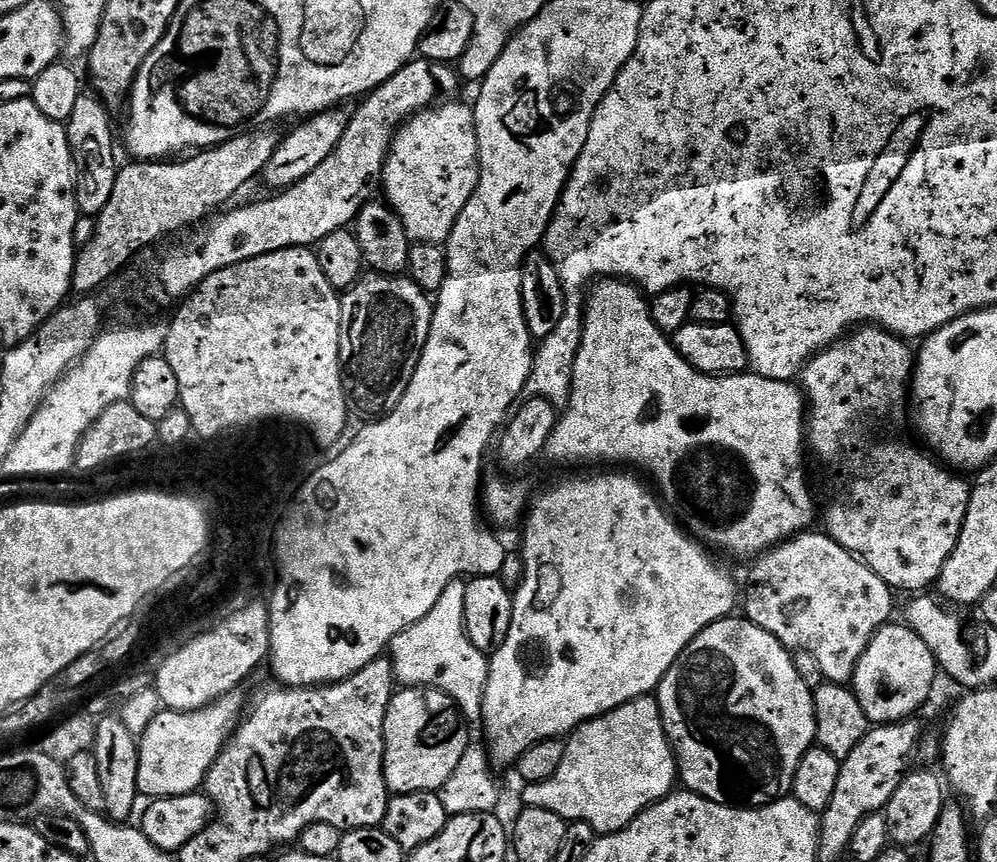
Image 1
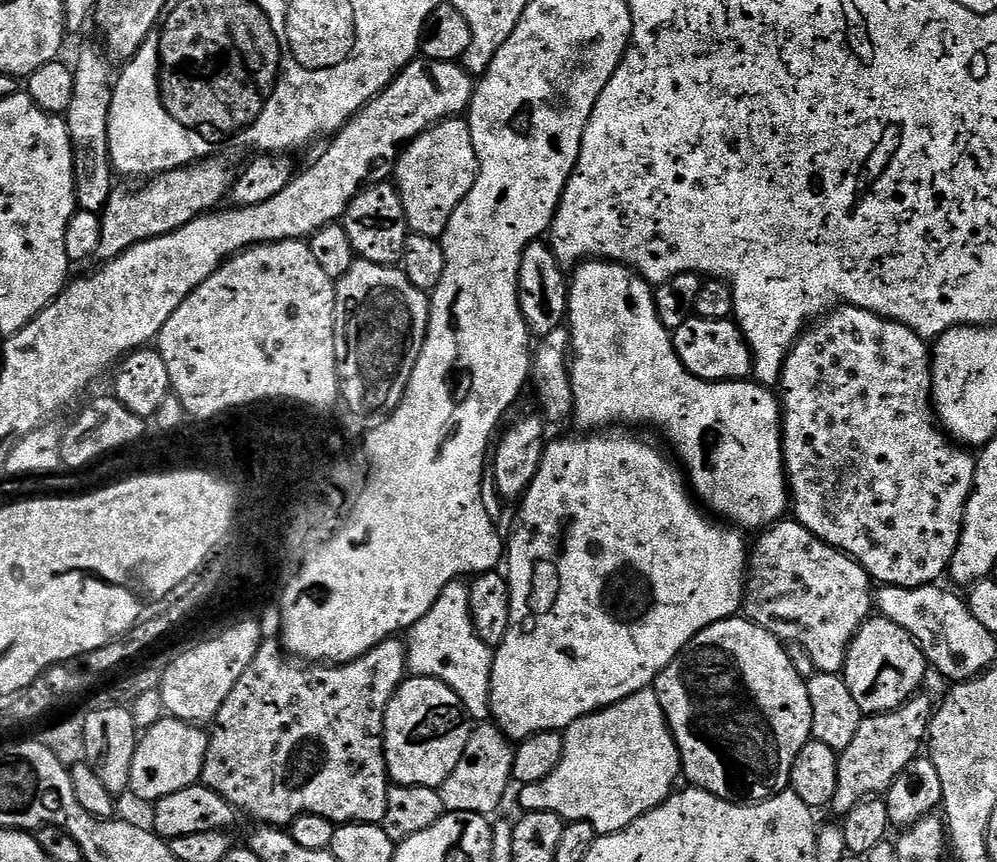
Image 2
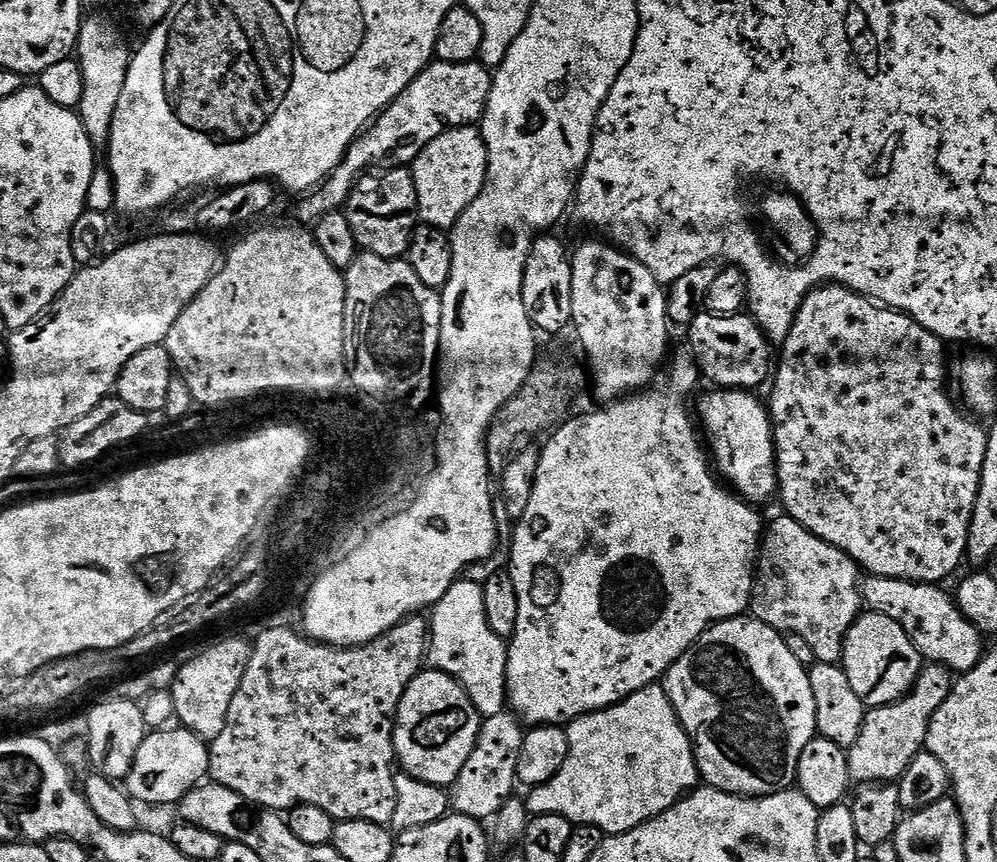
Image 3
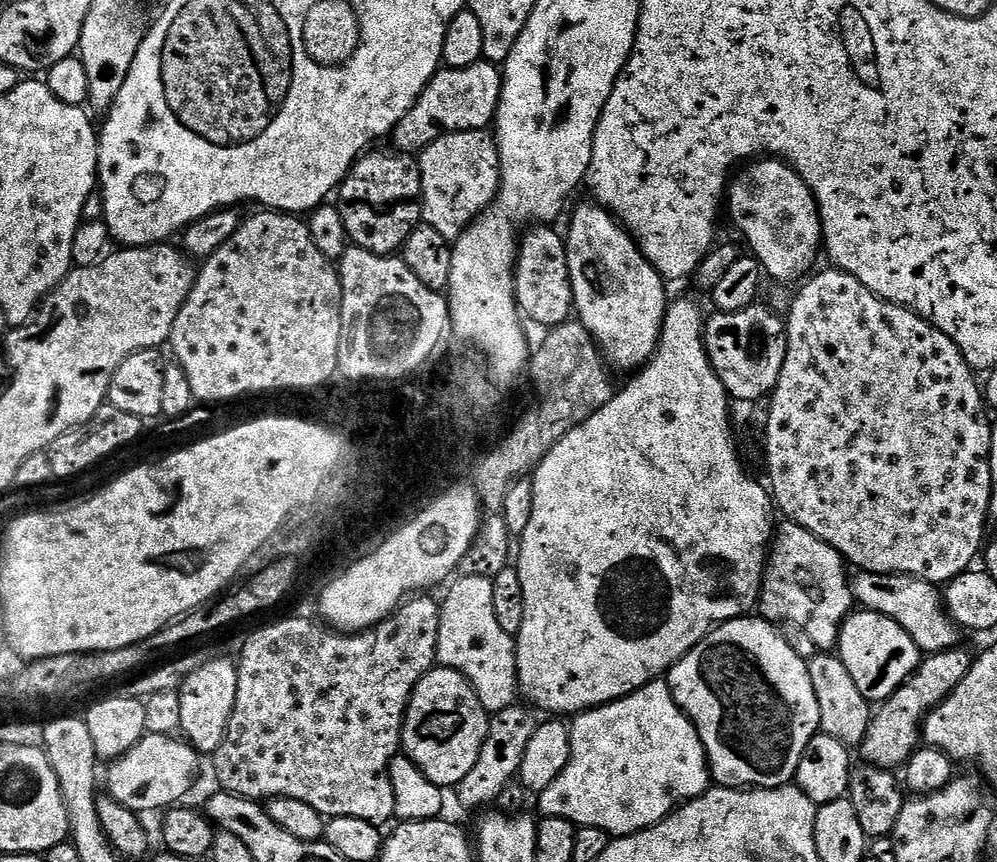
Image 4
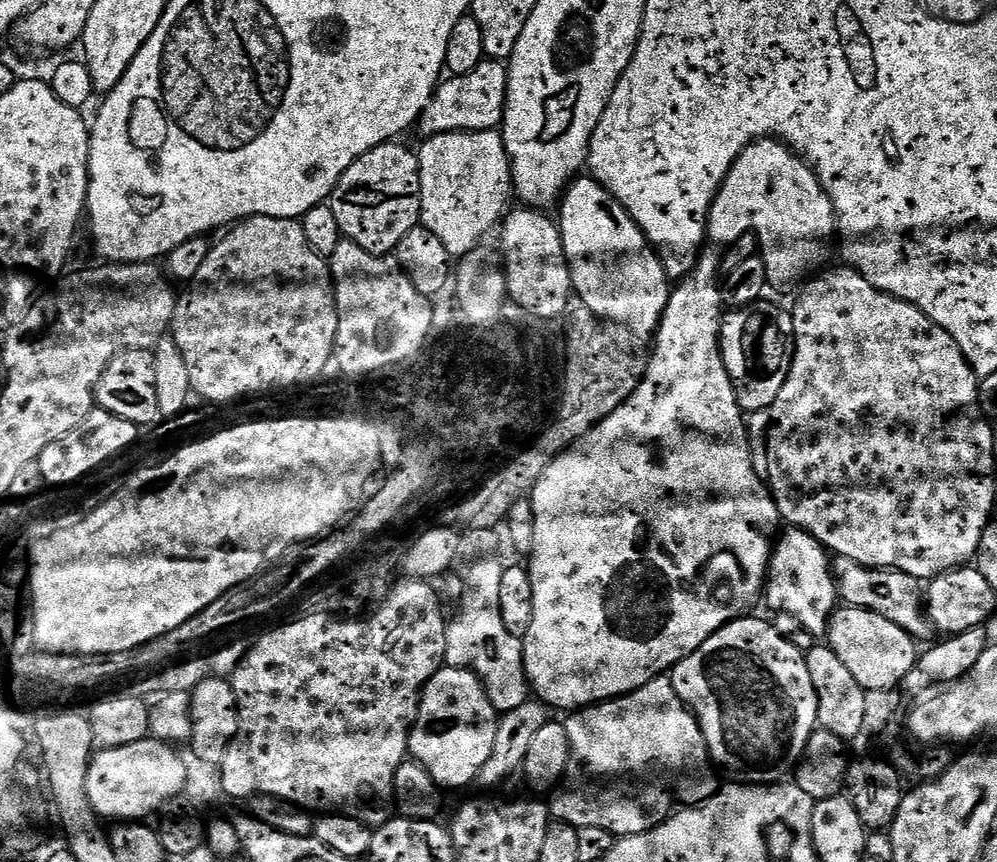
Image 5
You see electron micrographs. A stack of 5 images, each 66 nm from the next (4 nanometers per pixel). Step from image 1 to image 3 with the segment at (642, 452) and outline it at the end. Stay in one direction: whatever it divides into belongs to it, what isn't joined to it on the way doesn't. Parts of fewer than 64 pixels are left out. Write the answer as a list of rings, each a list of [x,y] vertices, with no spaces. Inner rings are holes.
[[[588,240],[577,252],[571,253],[571,327],[576,328],[576,336],[580,339],[585,354],[588,355],[588,364],[592,367],[590,384],[592,380],[593,386],[596,387],[597,398],[600,402],[616,402],[629,394],[636,394],[647,389],[657,379],[655,378],[656,371],[660,367],[661,369],[665,367],[666,357],[669,355],[668,297],[665,289],[654,278],[654,274],[650,274],[650,270],[642,266],[642,262],[628,255],[623,248],[617,248],[611,242],[600,240]],[[712,390],[698,408],[698,420],[717,473],[741,500],[761,506],[778,492],[776,437],[769,409],[748,390]]]

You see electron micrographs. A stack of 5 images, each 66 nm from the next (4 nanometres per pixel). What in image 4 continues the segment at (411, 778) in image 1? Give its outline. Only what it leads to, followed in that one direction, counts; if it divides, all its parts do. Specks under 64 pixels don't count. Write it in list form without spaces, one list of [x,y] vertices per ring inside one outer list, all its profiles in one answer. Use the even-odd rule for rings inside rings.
[[[434,666],[416,684],[408,703],[408,712],[404,715],[404,730],[402,733],[402,752],[408,756],[439,788],[452,790],[466,778],[466,774],[474,767],[486,742],[490,713],[482,706],[478,694],[472,689],[472,684],[458,670]]]

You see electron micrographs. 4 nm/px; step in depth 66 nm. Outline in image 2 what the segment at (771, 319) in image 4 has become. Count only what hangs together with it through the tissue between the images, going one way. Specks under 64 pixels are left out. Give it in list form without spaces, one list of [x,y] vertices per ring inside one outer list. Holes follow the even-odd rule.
[[[693,314],[672,337],[684,369],[703,380],[746,380],[753,375],[753,348],[735,319],[707,320]]]

